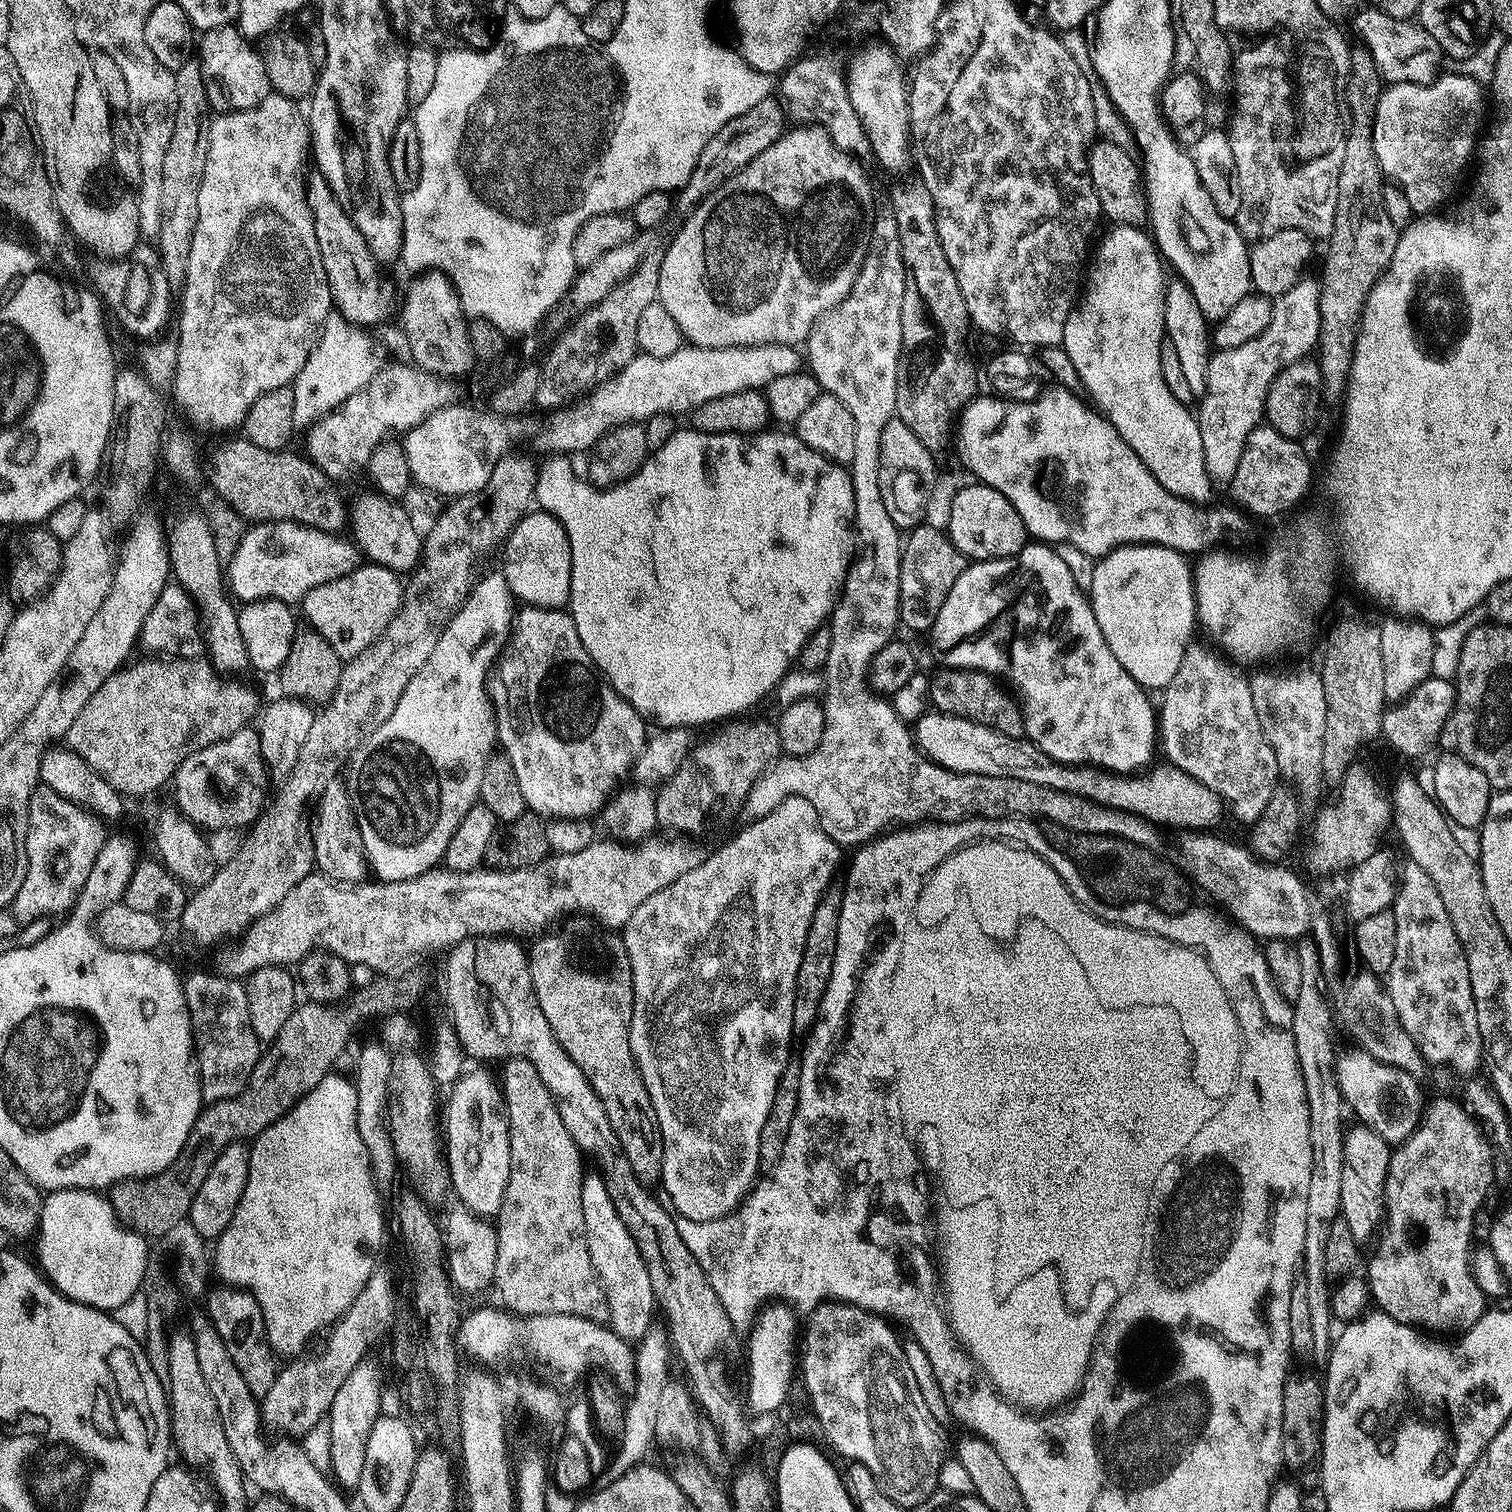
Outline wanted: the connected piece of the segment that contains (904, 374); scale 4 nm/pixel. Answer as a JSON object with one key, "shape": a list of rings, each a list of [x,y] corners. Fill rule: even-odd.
{"shape":[[[921,178],[904,180],[892,188],[892,216],[896,219],[896,240],[902,262],[906,270],[906,294],[902,298],[902,350],[900,351],[900,369],[898,370],[898,398],[896,416],[934,454],[948,444],[948,435],[953,435],[952,423],[965,411],[969,403],[977,399],[976,364],[967,352],[968,348],[968,307],[962,290],[958,290],[958,278],[942,254],[942,242],[938,242],[936,229],[936,207],[926,182]]]}

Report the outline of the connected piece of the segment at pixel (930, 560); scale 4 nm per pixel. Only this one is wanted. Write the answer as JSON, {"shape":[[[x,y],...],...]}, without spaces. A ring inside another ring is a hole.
{"shape":[[[931,522],[919,524],[907,533],[900,549],[900,624],[912,632],[931,633],[934,622],[938,618],[938,610],[942,610],[942,602],[946,602],[946,594],[954,590],[954,582],[964,573],[966,558],[954,546],[943,527],[935,528]]]}

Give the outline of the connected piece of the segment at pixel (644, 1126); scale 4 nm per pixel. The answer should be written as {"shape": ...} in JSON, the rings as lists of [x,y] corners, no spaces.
{"shape":[[[603,926],[591,927],[572,928],[569,932],[553,931],[541,935],[533,943],[537,944],[528,952],[528,965],[534,994],[538,998],[538,1006],[542,1006],[542,1014],[546,1014],[546,1022],[550,1022],[550,1030],[554,1030],[554,1038],[558,1038],[562,1050],[574,1058],[574,1066],[586,1074],[594,1094],[598,1094],[606,1110],[606,1118],[610,1118],[610,1126],[614,1126],[614,1134],[618,1134],[618,1142],[622,1142],[622,1150],[638,1182],[656,1186],[660,1184],[662,1174],[664,1139],[654,1114],[654,1106],[650,1102],[650,1094],[646,1090],[646,1082],[642,1082],[642,1074],[630,1046],[634,1002],[630,954],[626,954],[623,935]]]}

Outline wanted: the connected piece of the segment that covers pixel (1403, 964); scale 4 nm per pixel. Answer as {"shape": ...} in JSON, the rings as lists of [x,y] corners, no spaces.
{"shape":[[[1409,863],[1407,867],[1405,872],[1403,869],[1396,900],[1390,909],[1394,914],[1394,922],[1398,922],[1398,943],[1394,945],[1394,962],[1386,977],[1386,991],[1390,1002],[1394,1002],[1394,1010],[1398,1010],[1400,1025],[1406,1034],[1410,1034],[1416,1049],[1429,1065],[1441,1064],[1460,1076],[1472,1076],[1479,1068],[1481,1071],[1484,1043],[1482,1034],[1478,1034],[1478,1014],[1474,1010],[1466,954],[1462,954],[1462,942],[1458,942],[1458,934],[1454,934],[1454,925],[1446,914],[1446,906],[1442,906],[1442,898],[1434,882],[1430,882],[1426,870],[1414,863]]]}

